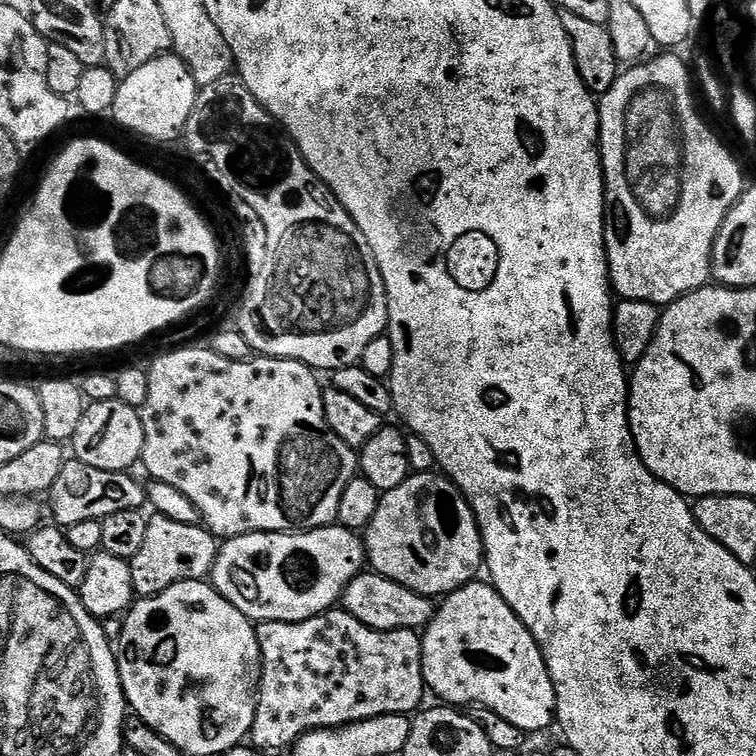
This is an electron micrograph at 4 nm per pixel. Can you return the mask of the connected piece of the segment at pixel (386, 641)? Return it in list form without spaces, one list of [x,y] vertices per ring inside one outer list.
[[[329,610],[302,622],[266,620],[257,623],[256,637],[260,651],[260,687],[256,694],[250,744],[261,753],[272,752],[275,748],[287,749],[300,736],[314,730],[341,728],[343,724],[362,722],[386,714],[412,714],[425,703],[426,685],[420,645],[422,636],[419,631],[410,628],[389,632],[374,630],[358,622],[354,614]]]

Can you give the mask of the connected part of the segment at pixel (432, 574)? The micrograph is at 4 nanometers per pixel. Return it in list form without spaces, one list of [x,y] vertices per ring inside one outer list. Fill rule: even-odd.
[[[436,470],[417,472],[408,476],[398,490],[383,493],[374,518],[363,529],[362,539],[371,571],[429,598],[443,598],[455,588],[473,583],[484,558],[484,543],[472,507],[468,505],[468,497],[462,495],[447,476]]]

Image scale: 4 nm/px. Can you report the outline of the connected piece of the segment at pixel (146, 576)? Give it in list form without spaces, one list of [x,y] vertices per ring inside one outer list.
[[[148,516],[146,538],[138,549],[138,554],[130,561],[132,565],[132,585],[136,596],[147,598],[162,594],[170,586],[190,582],[207,581],[216,565],[218,551],[217,537],[200,524],[186,526],[186,522],[174,522],[174,518]]]

